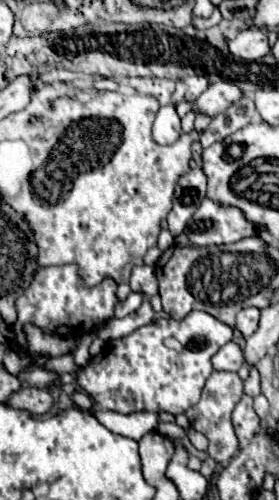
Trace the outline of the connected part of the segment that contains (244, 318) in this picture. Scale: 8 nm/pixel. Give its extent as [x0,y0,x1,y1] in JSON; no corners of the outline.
[236,307,260,337]

